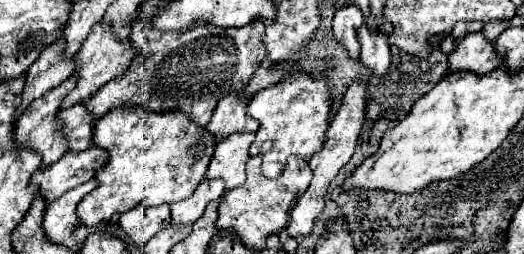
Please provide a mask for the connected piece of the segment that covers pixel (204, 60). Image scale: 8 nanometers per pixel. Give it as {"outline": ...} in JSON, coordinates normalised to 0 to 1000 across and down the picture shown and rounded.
{"outline":[[[496,79],[462,102],[462,110],[416,110],[405,94],[374,94],[355,118],[302,118],[294,102],[282,102],[282,87],[260,87],[252,110],[252,173],[260,189],[260,228],[244,283],[237,283],[229,307],[218,307],[198,346],[191,346],[168,402],[168,441],[179,465],[195,465],[218,425],[229,417],[271,417],[290,441],[313,441],[313,433],[344,433],[359,465],[366,465],[378,496],[393,496],[401,480],[401,457],[416,409],[416,394],[427,370],[466,354],[473,339],[473,315],[481,307],[485,276],[500,252],[508,228],[508,181],[500,165],[504,150],[504,94]]]}

